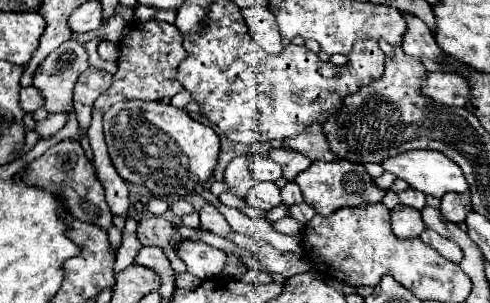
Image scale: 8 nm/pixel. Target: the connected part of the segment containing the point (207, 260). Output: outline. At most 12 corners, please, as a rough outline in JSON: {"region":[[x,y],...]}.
{"region":[[185,240],[177,256],[187,272],[201,278],[221,276],[227,254],[203,240]]}

